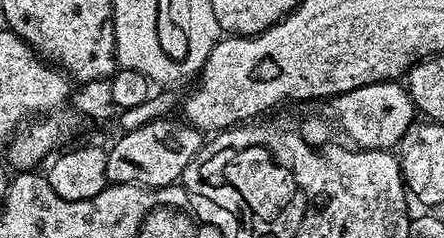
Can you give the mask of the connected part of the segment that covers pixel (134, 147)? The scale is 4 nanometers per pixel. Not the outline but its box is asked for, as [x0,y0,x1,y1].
[106,116,204,186]

